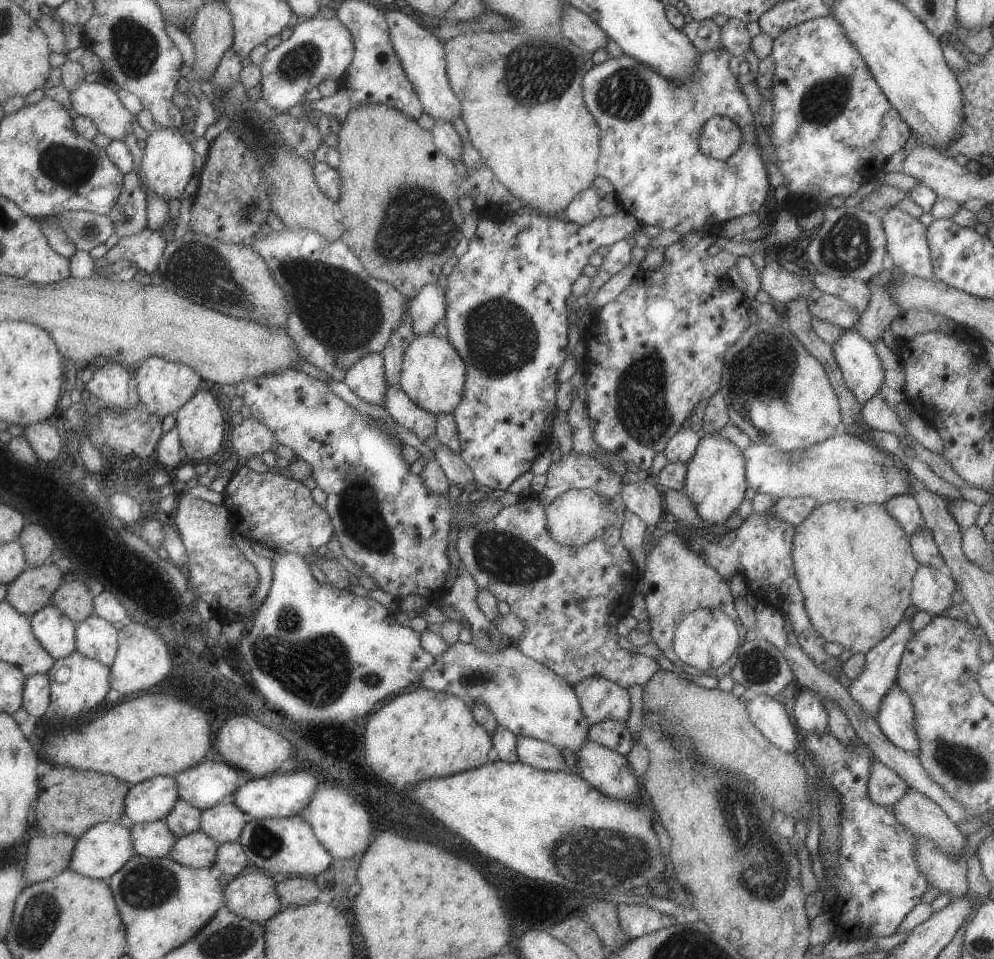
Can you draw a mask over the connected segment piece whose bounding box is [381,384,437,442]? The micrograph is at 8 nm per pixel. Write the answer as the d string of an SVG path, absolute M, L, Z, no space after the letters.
M387 384L381 406L393 418L393 422L411 430L419 438L419 442L423 438L433 438L437 416L419 408L415 402L411 402L411 398L399 386Z

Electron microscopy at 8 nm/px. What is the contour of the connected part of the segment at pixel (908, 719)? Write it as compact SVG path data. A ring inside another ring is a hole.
M897 682L887 690L887 694L879 702L879 712L875 722L885 738L895 744L899 750L907 750L911 754L919 754L919 740L913 724L913 704L909 694L897 686Z

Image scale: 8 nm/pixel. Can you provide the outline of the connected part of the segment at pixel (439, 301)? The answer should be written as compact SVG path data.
M427 284L419 290L419 294L409 300L409 318L413 322L415 336L431 334L435 324L445 318L445 292L439 284Z

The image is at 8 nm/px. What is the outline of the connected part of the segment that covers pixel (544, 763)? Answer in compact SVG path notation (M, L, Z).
M517 738L517 758L521 764L543 772L567 772L567 762L557 746L535 738Z

